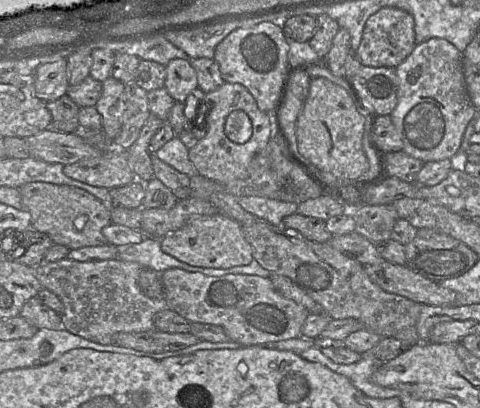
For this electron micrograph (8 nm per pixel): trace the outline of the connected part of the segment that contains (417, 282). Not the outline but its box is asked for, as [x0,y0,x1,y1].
[363,261,458,307]

